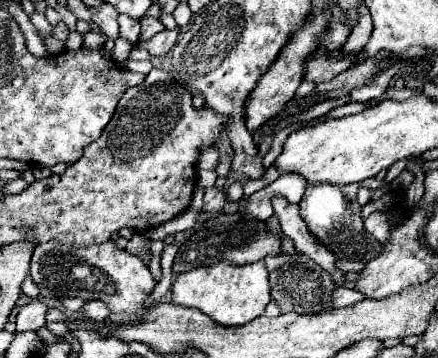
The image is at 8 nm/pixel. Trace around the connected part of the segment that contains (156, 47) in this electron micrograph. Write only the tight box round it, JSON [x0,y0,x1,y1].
[137,29,179,55]

